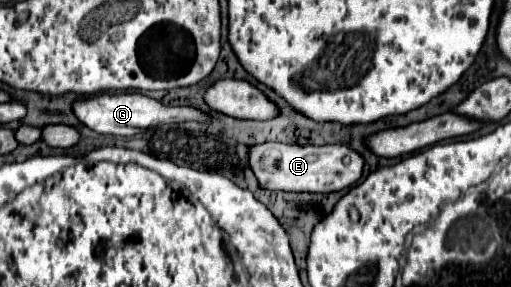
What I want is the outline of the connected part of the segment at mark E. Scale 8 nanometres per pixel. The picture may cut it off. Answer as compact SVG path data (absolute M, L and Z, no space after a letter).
M266 142L250 148L250 166L262 188L284 192L336 192L356 184L362 176L364 158L344 146L298 146Z

